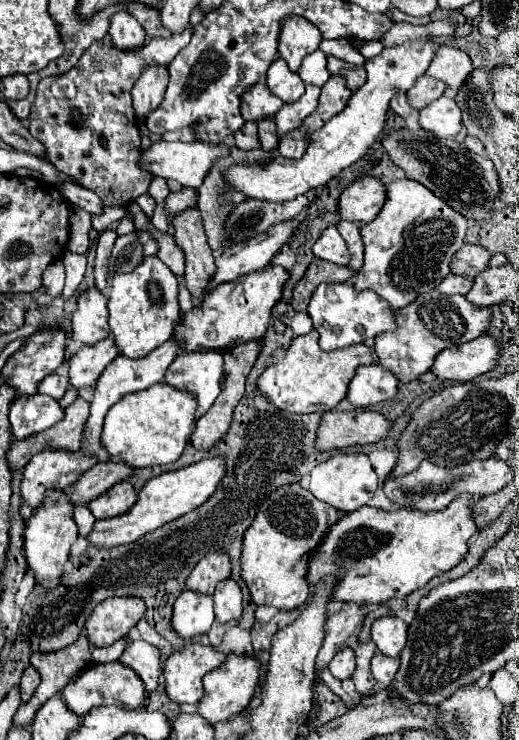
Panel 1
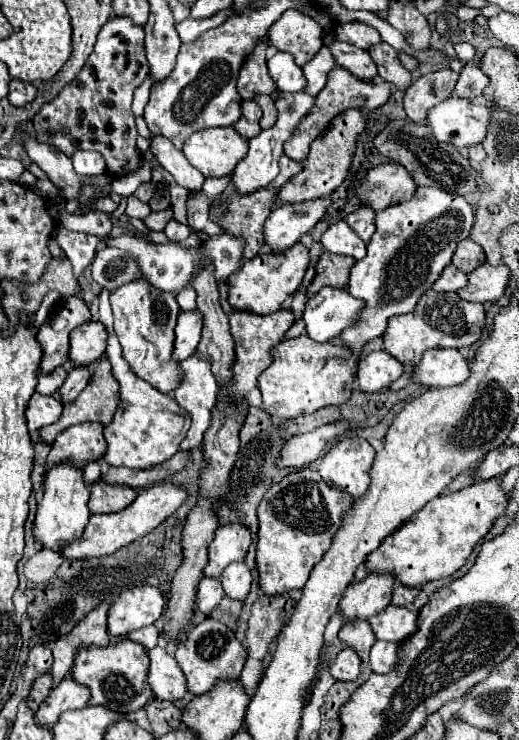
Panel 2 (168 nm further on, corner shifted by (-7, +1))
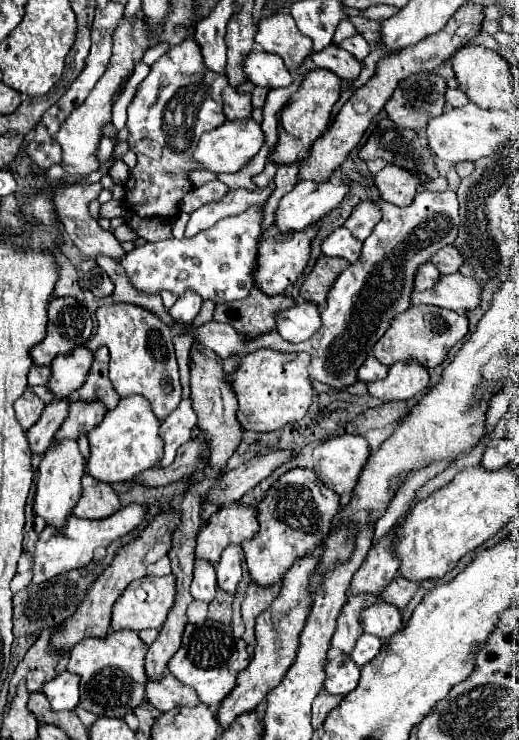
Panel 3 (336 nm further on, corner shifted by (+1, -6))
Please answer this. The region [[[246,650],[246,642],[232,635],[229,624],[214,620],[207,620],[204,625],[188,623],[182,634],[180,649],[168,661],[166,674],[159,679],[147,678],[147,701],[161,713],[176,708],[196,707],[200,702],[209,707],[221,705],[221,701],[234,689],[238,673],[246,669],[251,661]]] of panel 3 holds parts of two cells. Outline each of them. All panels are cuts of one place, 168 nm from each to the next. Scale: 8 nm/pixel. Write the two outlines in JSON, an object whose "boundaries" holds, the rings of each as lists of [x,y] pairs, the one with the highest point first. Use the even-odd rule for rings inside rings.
{"boundaries":[[[[207,620],[204,625],[188,623],[182,634],[181,647],[168,661],[167,670],[170,670],[178,681],[194,689],[204,705],[216,707],[221,705],[221,701],[234,689],[238,673],[248,667],[251,656],[246,650],[246,642],[232,635],[229,624],[214,620]]],[[[170,670],[159,679],[147,678],[145,694],[147,701],[161,713],[176,708],[196,707],[201,702],[194,689],[178,681]]]]}

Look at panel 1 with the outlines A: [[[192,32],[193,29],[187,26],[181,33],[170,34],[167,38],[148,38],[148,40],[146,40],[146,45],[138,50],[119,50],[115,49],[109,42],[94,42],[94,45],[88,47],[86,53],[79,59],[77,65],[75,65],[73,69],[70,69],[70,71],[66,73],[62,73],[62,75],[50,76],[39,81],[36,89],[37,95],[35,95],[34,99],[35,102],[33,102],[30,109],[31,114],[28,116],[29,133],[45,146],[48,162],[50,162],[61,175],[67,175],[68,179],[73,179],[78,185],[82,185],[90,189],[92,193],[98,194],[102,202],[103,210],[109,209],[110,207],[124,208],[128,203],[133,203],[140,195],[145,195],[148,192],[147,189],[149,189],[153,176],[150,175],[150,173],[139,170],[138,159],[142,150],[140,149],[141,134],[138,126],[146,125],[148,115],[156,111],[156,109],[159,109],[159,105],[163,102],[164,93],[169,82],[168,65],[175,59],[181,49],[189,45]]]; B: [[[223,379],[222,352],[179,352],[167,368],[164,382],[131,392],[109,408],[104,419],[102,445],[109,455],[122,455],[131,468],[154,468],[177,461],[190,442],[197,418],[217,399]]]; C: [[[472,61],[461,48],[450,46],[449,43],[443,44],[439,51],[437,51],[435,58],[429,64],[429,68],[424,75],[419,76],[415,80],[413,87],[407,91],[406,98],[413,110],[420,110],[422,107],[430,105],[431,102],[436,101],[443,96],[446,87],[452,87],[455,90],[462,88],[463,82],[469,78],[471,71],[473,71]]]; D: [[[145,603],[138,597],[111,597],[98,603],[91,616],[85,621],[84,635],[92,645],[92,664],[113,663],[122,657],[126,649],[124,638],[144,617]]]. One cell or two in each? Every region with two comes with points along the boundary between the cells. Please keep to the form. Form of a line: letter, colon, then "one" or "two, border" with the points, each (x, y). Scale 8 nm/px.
A: two, border (167, 67), (157, 64), (148, 66), (132, 85), (131, 105), (138, 125)
B: two, border (164, 382), (189, 391), (195, 397), (197, 402), (196, 418)
C: two, border (426, 72), (437, 78), (448, 85)
D: two, border (123, 638), (118, 638), (110, 645), (92, 648)

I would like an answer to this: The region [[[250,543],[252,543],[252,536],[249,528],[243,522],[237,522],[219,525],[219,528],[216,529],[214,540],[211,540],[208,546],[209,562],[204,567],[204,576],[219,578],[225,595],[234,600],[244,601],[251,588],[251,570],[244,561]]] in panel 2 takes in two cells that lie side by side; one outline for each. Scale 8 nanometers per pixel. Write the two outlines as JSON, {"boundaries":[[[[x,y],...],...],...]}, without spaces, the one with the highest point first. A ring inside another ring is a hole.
{"boundaries":[[[[243,522],[219,525],[208,546],[209,562],[204,576],[220,578],[229,564],[244,561],[250,543],[252,536]]],[[[245,561],[231,563],[219,578],[225,595],[234,600],[244,601],[252,582],[252,574]]]]}

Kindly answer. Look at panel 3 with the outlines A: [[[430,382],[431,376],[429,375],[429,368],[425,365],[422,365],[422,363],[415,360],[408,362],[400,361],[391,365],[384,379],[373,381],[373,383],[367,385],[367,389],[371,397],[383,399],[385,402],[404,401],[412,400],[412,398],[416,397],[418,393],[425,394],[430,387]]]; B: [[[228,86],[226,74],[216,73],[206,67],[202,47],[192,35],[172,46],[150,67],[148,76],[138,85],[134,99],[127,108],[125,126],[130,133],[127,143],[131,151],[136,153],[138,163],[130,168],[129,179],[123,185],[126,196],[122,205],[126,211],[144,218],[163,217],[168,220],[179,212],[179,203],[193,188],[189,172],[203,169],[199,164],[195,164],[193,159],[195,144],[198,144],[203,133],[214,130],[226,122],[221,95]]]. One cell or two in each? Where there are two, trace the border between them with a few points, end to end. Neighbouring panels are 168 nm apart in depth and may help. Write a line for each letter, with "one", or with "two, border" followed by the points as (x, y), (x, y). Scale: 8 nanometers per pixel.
A: one
B: one

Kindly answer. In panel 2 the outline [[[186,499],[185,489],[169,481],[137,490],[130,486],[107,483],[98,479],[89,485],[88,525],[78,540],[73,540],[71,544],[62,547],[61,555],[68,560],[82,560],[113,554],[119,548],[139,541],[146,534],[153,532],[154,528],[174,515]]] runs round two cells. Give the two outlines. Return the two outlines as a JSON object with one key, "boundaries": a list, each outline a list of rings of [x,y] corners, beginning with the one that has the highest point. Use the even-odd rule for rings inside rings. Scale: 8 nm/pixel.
{"boundaries":[[[[98,479],[89,485],[89,512],[92,514],[120,512],[134,502],[137,491],[130,486],[107,483]]],[[[169,481],[153,484],[151,487],[139,489],[134,502],[127,508],[111,514],[90,513],[88,525],[84,528],[82,536],[66,544],[61,549],[61,555],[68,560],[82,560],[83,558],[95,558],[108,556],[123,548],[127,544],[139,541],[143,536],[153,532],[154,528],[162,525],[178,507],[187,499],[187,492],[176,483]]]]}

